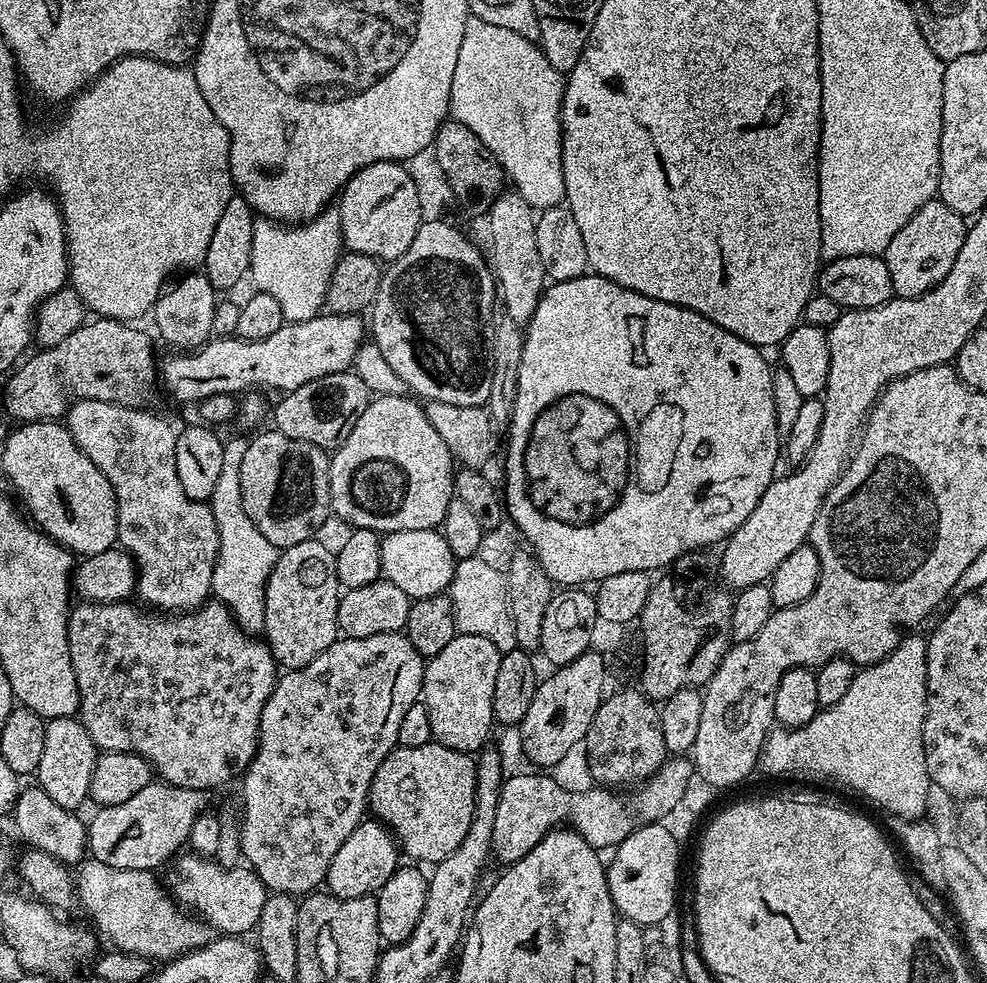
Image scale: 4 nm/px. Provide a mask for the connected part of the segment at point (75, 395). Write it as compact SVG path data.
M92 318L74 330L74 334L62 338L58 346L33 351L7 377L5 410L16 422L31 422L59 421L77 400L101 400L127 408L144 408L152 396L152 387L158 384L158 360L156 364L152 357L151 338L136 327L140 326L123 320Z

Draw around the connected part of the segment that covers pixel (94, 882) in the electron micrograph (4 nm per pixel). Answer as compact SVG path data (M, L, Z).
M91 858L83 861L78 871L79 903L88 910L95 929L102 936L106 935L115 949L136 953L156 962L167 962L211 940L212 932L208 925L199 917L184 914L163 885L154 880L152 872L120 871Z

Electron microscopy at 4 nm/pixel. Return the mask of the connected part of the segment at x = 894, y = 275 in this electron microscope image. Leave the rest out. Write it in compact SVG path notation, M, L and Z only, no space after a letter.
M939 198L926 202L926 206L890 238L890 246L882 253L890 270L893 293L900 298L921 296L942 282L942 278L950 274L954 258L958 258L958 250L962 250L965 231L965 217L950 210Z

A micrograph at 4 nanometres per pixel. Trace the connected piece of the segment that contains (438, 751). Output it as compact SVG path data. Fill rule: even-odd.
M429 742L417 748L393 748L382 766L378 766L374 782L370 782L368 806L371 815L396 837L399 851L412 859L409 861L425 860L428 866L434 866L442 862L446 854L454 854L462 838L466 838L466 830L470 830L470 822L474 818L475 793L476 760L467 752Z

